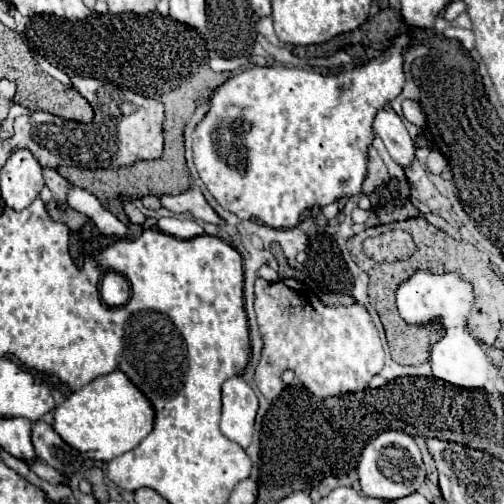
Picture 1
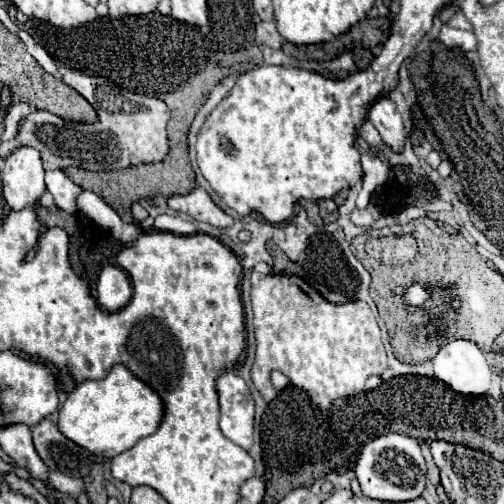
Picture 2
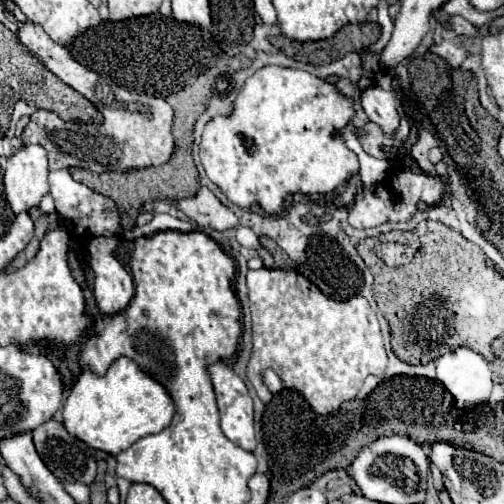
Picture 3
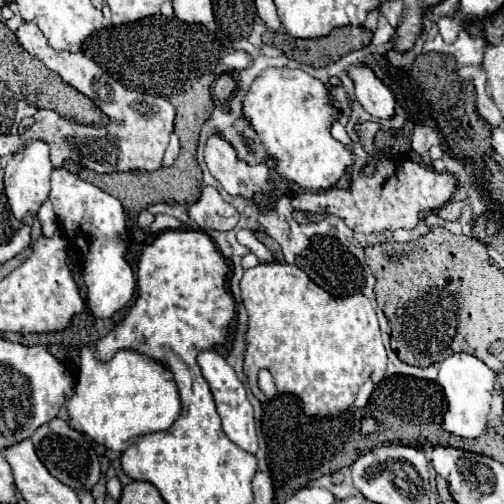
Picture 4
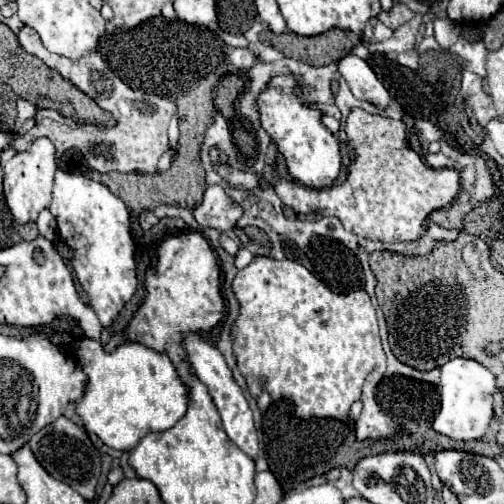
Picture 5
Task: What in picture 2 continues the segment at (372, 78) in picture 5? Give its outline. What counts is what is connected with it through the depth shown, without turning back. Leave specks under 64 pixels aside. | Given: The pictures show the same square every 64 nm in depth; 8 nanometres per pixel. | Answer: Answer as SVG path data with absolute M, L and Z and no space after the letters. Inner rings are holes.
M384 96L380 100L376 100L376 104L370 106L368 110L368 120L374 124L374 128L380 132L384 144L392 150L392 152L404 152L404 144L406 144L406 128L404 122L400 118L400 114L396 112L394 102Z

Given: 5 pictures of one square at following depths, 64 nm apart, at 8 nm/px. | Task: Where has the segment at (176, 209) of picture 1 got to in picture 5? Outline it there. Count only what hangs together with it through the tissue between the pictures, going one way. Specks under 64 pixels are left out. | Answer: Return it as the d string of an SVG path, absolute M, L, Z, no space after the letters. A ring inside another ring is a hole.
M208 186L204 192L204 200L192 210L192 214L202 228L228 232L236 228L236 222L242 216L242 208L226 196L222 186Z

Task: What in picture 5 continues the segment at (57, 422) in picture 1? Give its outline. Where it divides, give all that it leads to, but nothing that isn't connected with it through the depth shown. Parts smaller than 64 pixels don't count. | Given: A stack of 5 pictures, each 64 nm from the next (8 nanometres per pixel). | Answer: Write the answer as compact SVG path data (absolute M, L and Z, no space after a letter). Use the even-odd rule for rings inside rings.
M84 338L76 346L76 358L88 376L84 396L76 402L76 414L84 428L96 434L106 446L130 450L148 432L164 432L184 416L188 388L176 376L166 354L158 354L136 342L126 342L112 354L106 354L100 342Z

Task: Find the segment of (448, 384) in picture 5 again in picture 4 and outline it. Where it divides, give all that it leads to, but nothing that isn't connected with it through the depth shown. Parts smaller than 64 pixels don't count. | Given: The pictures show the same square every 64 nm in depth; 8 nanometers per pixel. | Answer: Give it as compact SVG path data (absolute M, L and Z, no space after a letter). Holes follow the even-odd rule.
M458 352L440 362L438 382L444 388L444 396L448 400L448 412L444 414L444 430L462 438L480 436L488 426L490 400L494 392L494 372L480 358L468 352Z

